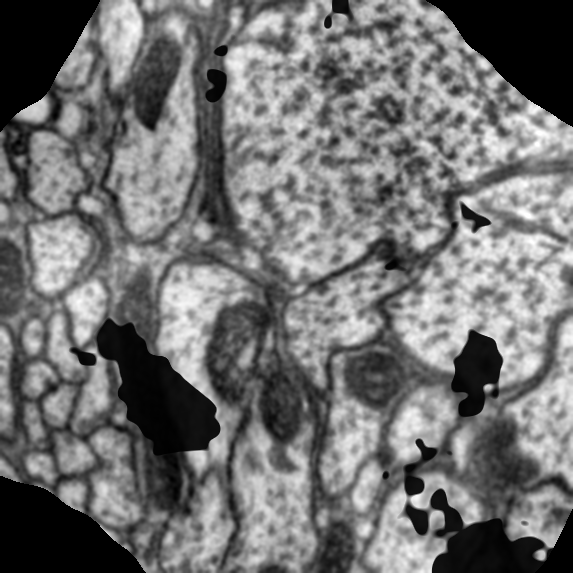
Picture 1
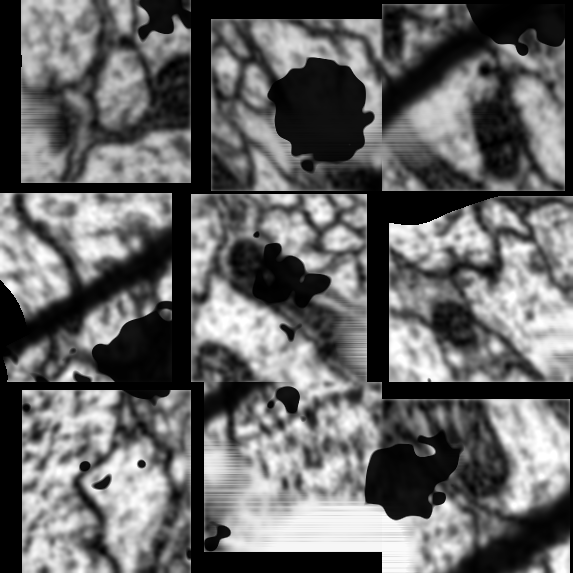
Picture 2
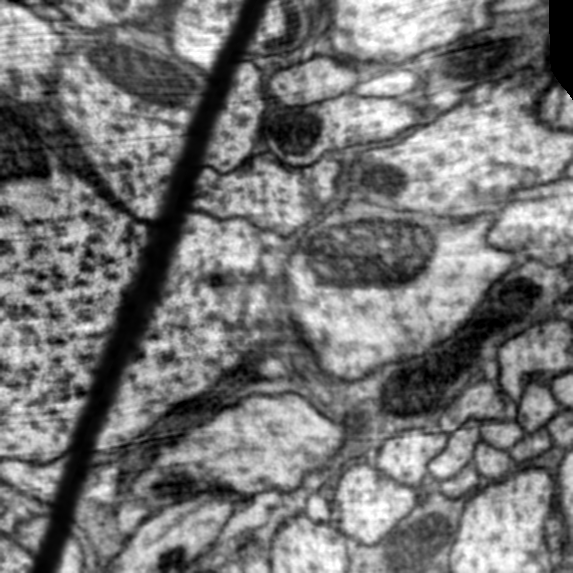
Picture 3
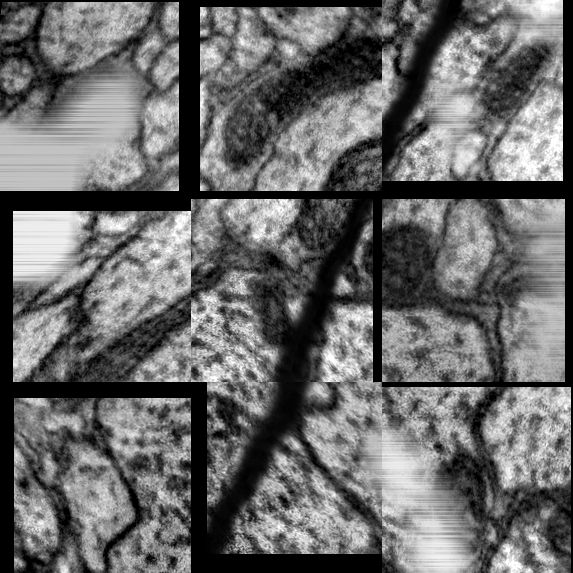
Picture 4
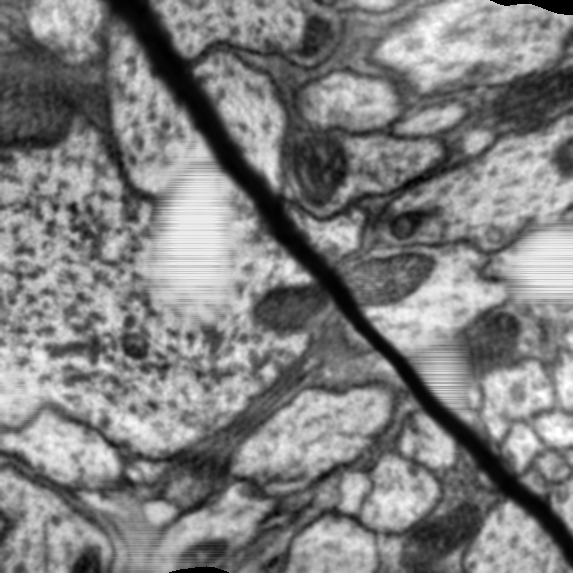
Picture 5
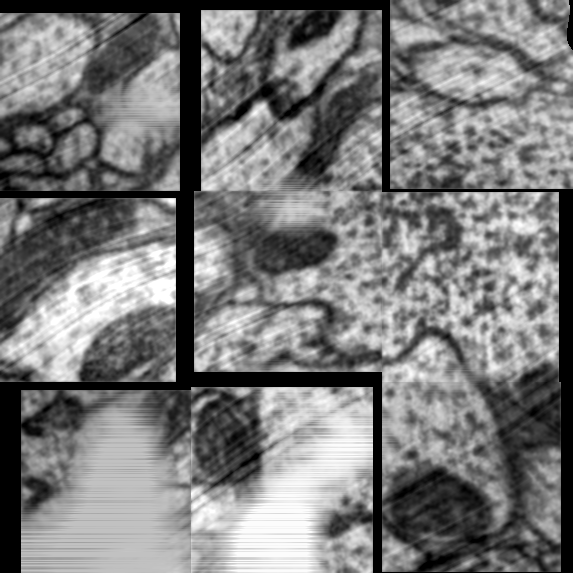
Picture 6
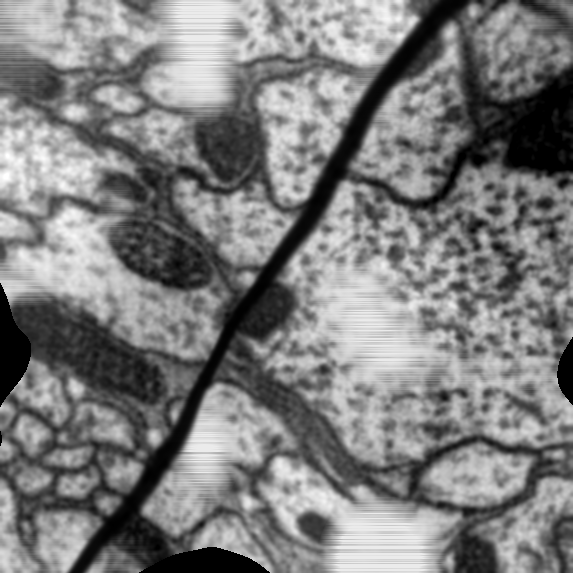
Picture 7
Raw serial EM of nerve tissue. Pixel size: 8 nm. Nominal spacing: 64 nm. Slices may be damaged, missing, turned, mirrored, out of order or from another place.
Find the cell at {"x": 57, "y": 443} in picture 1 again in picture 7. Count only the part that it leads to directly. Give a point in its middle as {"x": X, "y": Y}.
{"x": 34, "y": 437}

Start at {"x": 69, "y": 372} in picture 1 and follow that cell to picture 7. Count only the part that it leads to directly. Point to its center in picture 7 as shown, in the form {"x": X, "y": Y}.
{"x": 124, "y": 476}

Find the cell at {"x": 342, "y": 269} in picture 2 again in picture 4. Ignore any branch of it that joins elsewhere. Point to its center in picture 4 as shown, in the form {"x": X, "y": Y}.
{"x": 254, "y": 39}

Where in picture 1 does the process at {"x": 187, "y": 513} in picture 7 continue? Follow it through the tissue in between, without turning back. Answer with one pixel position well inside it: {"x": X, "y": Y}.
{"x": 64, "y": 247}

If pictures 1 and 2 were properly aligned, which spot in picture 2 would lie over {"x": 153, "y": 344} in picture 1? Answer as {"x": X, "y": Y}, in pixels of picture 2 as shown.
{"x": 308, "y": 339}

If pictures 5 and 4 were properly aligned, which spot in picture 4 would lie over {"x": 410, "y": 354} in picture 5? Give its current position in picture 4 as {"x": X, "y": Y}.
{"x": 292, "y": 125}

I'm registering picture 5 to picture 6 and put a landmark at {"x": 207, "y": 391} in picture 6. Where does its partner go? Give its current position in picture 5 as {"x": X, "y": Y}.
{"x": 325, "y": 218}

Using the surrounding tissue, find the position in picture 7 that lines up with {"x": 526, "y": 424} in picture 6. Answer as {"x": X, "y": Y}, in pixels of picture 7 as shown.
{"x": 512, "y": 116}

